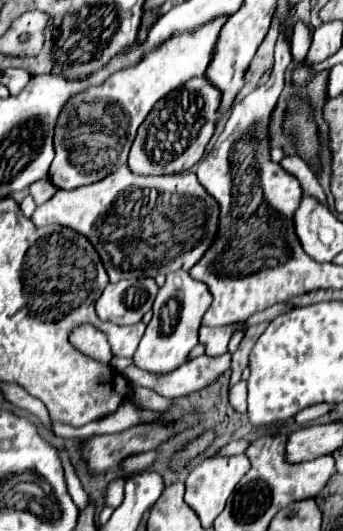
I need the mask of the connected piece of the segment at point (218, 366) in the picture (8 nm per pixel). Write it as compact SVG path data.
M226 352L216 358L210 356L194 358L188 364L182 364L180 368L168 374L152 374L136 366L126 368L122 374L134 386L150 388L164 398L180 398L194 394L206 386L212 386L228 368L230 368L230 354Z

